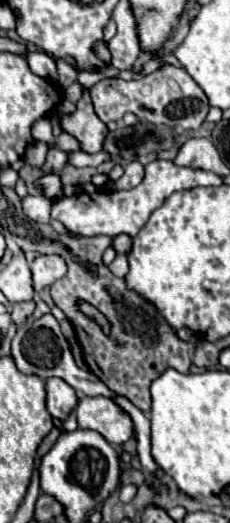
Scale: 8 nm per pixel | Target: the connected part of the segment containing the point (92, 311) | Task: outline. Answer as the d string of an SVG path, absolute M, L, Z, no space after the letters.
M80 304L80 308L82 308L82 312L84 312L86 316L90 316L90 318L94 318L98 324L102 324L104 332L108 332L108 322L106 322L106 318L104 318L96 308L92 308L90 304Z

